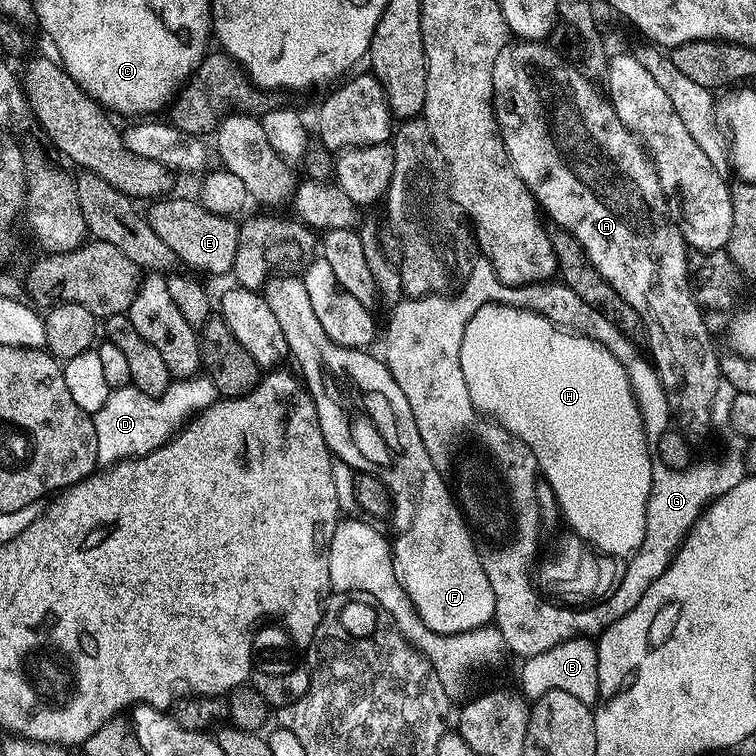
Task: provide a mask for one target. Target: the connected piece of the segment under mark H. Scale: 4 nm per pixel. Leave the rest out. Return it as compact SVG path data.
M487 304L479 308L474 314L474 318L470 318L470 322L466 322L466 330L462 334L462 346L460 347L460 365L462 366L462 378L466 378L466 388L470 390L470 398L472 404L481 413L484 412L488 416L493 416L497 420L497 425L500 425L503 429L511 432L512 435L517 436L522 442L526 442L526 446L530 446L530 450L534 454L536 459L537 469L548 479L548 484L552 487L552 492L556 495L556 504L560 507L560 512L564 515L564 520L569 524L571 531L575 535L579 536L581 541L585 545L597 548L600 552L605 552L608 556L624 556L623 558L631 557L633 554L639 553L642 542L644 541L644 535L646 534L646 514L648 513L648 499L652 493L652 477L654 475L654 469L652 469L652 456L654 460L653 449L649 448L646 442L646 430L644 429L644 423L642 422L642 414L640 413L640 407L636 401L636 396L632 392L630 386L630 378L624 380L624 384L608 384L608 360L576 360L576 356L572 356L572 360L564 360L564 356L556 356L556 360L544 360L544 321L547 318L538 315L536 312L528 312L524 308L511 308L509 304Z

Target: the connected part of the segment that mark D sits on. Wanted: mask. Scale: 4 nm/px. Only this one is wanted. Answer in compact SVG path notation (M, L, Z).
M205 374L173 379L160 396L142 394L134 387L113 388L106 398L106 406L92 416L94 434L98 434L97 465L111 466L150 454L163 446L182 428L193 414L208 408L218 398L214 382Z

